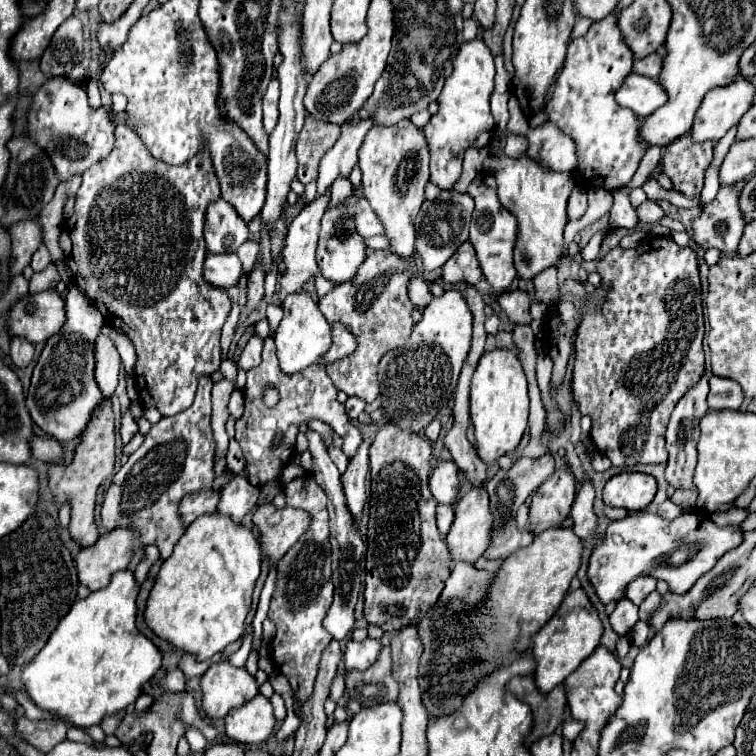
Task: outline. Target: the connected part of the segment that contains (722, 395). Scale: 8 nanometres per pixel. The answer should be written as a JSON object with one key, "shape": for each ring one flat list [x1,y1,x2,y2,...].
{"shape":[[711,376,711,392,707,396,709,410,739,410,743,402,743,392,729,378]]}

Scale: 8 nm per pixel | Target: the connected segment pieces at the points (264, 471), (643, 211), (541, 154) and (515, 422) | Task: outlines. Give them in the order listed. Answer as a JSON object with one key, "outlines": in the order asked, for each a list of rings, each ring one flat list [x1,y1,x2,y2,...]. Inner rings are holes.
{"outlines":[[[341,322,331,324,331,336,333,336,333,344,331,344,329,352,325,352,319,358,319,362,315,362,311,368,305,368,295,374,281,372,279,362,277,362,275,340,273,340,273,336,267,336,265,348,263,348,263,362,257,368,247,370,247,382,243,388,245,412,235,424,235,432,237,432,235,440,239,442,243,456,247,460,245,474,253,486,265,486,279,478,279,472,293,460,295,438,299,434,299,426,307,424,309,420,315,420,315,418,327,422,343,438,343,452,347,458,351,458,357,452,357,448,363,440,363,434,361,434,359,426,355,426,353,420,347,416,345,406,341,402,337,402,337,388,325,374,325,366,329,362,337,362,337,360,349,356,351,352,355,352,357,338,345,324,341,326],[265,384,273,384,279,388,281,400,273,408,267,408,261,400,261,388]],[[645,200,639,208,637,208,637,214,639,214,639,220,641,222,659,222,661,218,663,218,663,210,655,204,655,202,651,202,651,200]],[[545,122,537,128,527,130,529,140,529,154,535,154,541,162,547,162,551,170,559,172,573,172,577,166,577,150,575,142,563,134,563,130,553,124]],[[493,348,485,352,471,380,471,422,477,436,477,454,485,464,495,462,519,444,527,428,527,416,527,378,519,356,509,348]]]}

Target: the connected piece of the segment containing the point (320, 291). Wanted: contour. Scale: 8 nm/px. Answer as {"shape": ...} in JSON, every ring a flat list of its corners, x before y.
{"shape":[[321,273,315,275,315,291,321,298,329,293,335,284,329,280,326,280]]}

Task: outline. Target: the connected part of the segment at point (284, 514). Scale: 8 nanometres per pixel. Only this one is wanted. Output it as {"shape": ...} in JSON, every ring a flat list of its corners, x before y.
{"shape":[[261,504,253,514,253,524,259,526,259,538,263,554,269,554,271,562,279,560,309,528,311,516,303,510,273,508,273,504]]}

